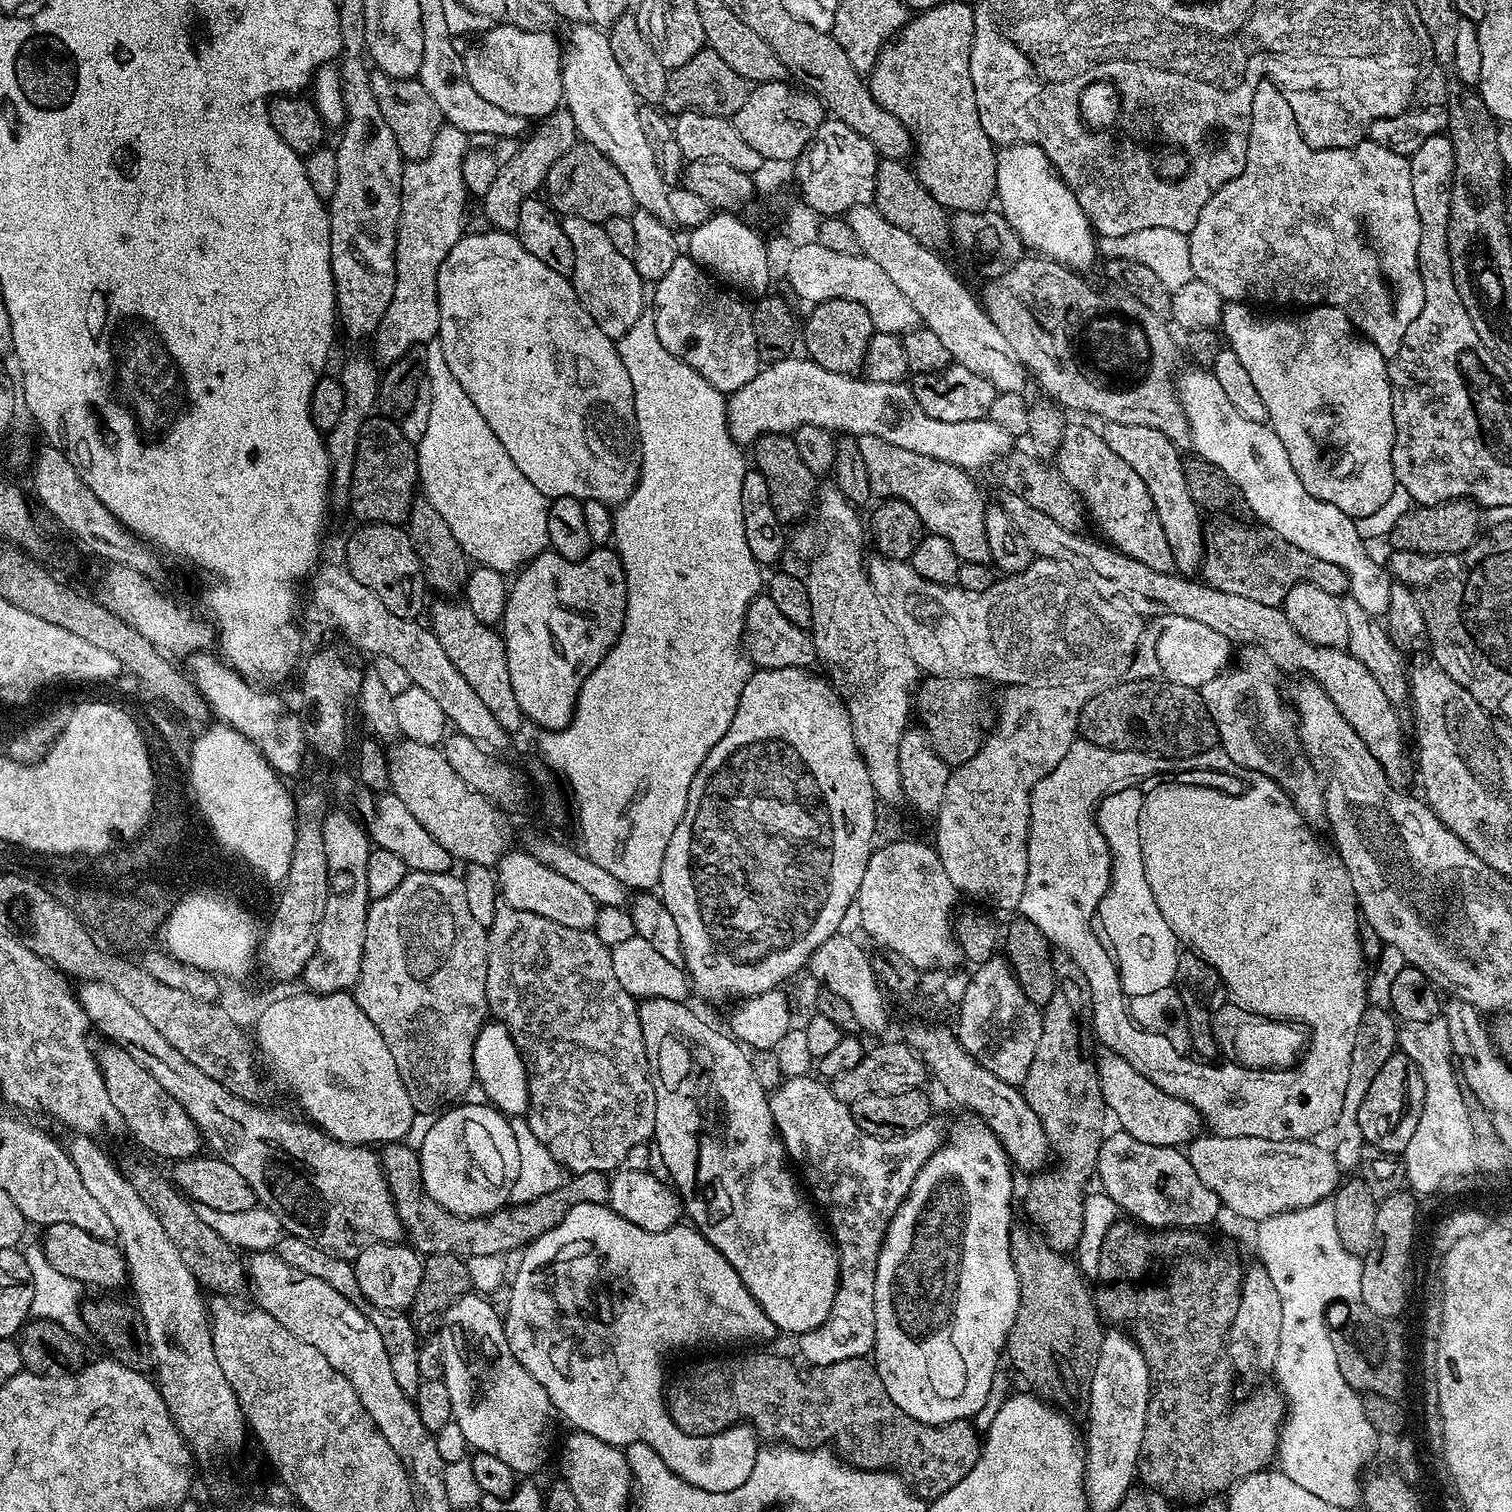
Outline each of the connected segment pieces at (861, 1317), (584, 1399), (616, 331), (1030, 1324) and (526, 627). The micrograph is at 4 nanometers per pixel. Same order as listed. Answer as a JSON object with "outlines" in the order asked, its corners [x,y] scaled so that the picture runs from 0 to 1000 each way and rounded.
{"outlines":[[[[537,710],[521,712],[514,720],[510,720],[508,731],[521,767],[527,773],[529,772],[532,774],[531,782],[533,786],[534,782],[534,788],[536,791],[537,788],[538,791],[536,793],[546,805],[547,812],[556,831],[556,851],[552,856],[552,864],[549,864],[546,874],[539,882],[540,889],[532,889],[529,894],[534,899],[532,900],[535,903],[541,905],[557,901],[560,898],[573,897],[578,890],[578,843],[585,815],[595,796],[601,792],[607,774],[622,759],[623,751],[616,742],[599,751],[583,753],[573,750],[573,747],[565,742],[563,732],[552,726],[550,719]]],[[[386,796],[380,798],[380,800],[377,800],[377,803],[374,803],[374,806],[369,808],[369,811],[366,811],[366,813],[361,813],[361,816],[358,816],[353,823],[346,826],[346,831],[347,834],[345,835],[341,845],[338,845],[337,847],[339,855],[337,868],[333,871],[333,876],[340,897],[343,898],[343,901],[360,918],[364,931],[368,935],[370,933],[379,942],[378,944],[380,946],[392,949],[393,951],[397,951],[398,954],[408,956],[419,955],[430,956],[434,960],[435,964],[440,967],[442,972],[448,978],[456,980],[456,983],[462,983],[468,987],[482,987],[491,983],[491,980],[493,980],[493,978],[496,976],[496,972],[499,972],[501,960],[499,944],[494,940],[487,940],[479,947],[476,947],[472,950],[457,950],[444,940],[444,936],[442,935],[440,928],[439,896],[444,892],[458,892],[460,889],[484,889],[486,886],[497,886],[499,884],[503,886],[507,886],[511,883],[514,883],[515,881],[512,874],[507,872],[504,864],[501,864],[496,853],[493,853],[485,837],[483,837],[480,832],[478,832],[476,827],[463,815],[463,813],[450,808],[446,812],[441,812],[440,815],[431,815],[426,813],[425,811],[421,811],[419,808],[415,808],[402,796]]],[[[374,143],[370,149],[374,152],[374,157],[377,157],[377,163],[380,163],[380,179],[377,185],[388,208],[396,213],[398,221],[409,226],[427,205],[427,186],[418,175],[417,169],[409,168],[399,148]]],[[[670,812],[668,819],[669,834],[675,849],[675,863],[671,872],[671,877],[667,883],[665,899],[672,904],[672,907],[680,915],[683,915],[685,920],[691,927],[698,930],[704,930],[708,926],[716,927],[721,919],[724,911],[724,903],[729,893],[731,880],[729,871],[725,866],[723,853],[720,853],[716,842],[712,836],[703,828],[698,828],[682,812]]],[[[402,361],[392,362],[389,368],[384,370],[375,370],[366,364],[360,364],[343,376],[341,379],[340,383],[341,384],[339,385],[339,384],[335,390],[332,409],[332,423],[335,430],[335,440],[337,443],[337,454],[340,454],[340,462],[343,464],[345,474],[347,477],[353,476],[357,481],[357,483],[368,484],[370,481],[374,481],[378,478],[379,472],[381,472],[381,465],[382,464],[382,459],[385,456],[385,451],[388,451],[388,448],[396,440],[398,435],[401,435],[401,433],[405,429],[406,425],[410,421],[410,417],[413,413],[413,407],[414,406],[414,396],[415,395],[413,375],[409,367]]]]}

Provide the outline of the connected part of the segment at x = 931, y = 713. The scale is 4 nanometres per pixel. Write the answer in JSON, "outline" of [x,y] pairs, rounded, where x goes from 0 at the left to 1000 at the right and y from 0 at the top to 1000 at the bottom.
{"outline":[[[612,446],[608,450],[607,454],[604,458],[604,471],[610,479],[610,483],[614,487],[614,492],[628,507],[638,505],[651,492],[652,486],[652,479],[651,481],[651,458],[649,450],[644,450],[642,447],[615,447]]]}

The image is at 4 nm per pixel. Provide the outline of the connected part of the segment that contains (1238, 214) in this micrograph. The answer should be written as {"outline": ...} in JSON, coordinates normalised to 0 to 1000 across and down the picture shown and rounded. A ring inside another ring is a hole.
{"outline":[[[835,52],[832,54],[832,58],[829,61],[828,75],[827,75],[827,86],[827,93],[824,97],[824,103],[823,104],[823,112],[817,115],[813,120],[811,120],[806,126],[802,129],[800,134],[798,134],[798,136],[795,136],[795,142],[792,142],[792,147],[790,149],[790,152],[785,154],[787,160],[787,176],[788,177],[788,182],[790,185],[798,187],[798,189],[803,189],[803,192],[806,192],[806,194],[809,196],[812,200],[825,200],[831,198],[833,201],[860,201],[857,202],[870,202],[872,201],[879,201],[885,205],[888,205],[897,216],[897,219],[905,225],[909,229],[911,229],[913,233],[916,237],[920,237],[922,234],[925,234],[925,231],[927,229],[927,224],[930,224],[930,218],[933,218],[933,213],[935,213],[935,210],[938,210],[938,208],[942,202],[942,190],[940,189],[940,184],[938,179],[938,157],[939,157],[939,145],[938,144],[938,139],[935,137],[935,123],[933,118],[933,110],[931,109],[932,104],[927,102],[922,102],[922,99],[917,99],[917,97],[911,97],[909,93],[904,91],[896,95],[895,98],[868,98],[865,96],[865,93],[862,92],[860,82],[856,78],[856,73],[855,67],[852,67],[849,64],[849,61],[844,56],[841,56],[839,52]]]}

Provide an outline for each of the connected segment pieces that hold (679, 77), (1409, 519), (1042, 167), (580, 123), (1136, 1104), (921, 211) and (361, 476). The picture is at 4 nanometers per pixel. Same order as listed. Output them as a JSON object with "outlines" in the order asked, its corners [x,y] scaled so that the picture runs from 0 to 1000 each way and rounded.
{"outlines":[[[[467,30],[462,36],[459,36],[456,41],[442,47],[438,71],[442,75],[464,74],[470,77],[484,78],[491,70],[491,67],[493,67],[495,60],[495,54],[485,49],[485,46],[480,44],[479,39]]],[[[958,331],[956,333],[943,333],[941,335],[935,335],[930,340],[927,340],[927,343],[925,343],[925,345],[921,349],[917,355],[917,359],[921,359],[920,362],[924,365],[937,365],[941,368],[956,368],[957,365],[966,365],[974,360],[979,354],[980,349],[979,349],[979,337],[974,333],[972,331]]],[[[667,95],[661,99],[659,132],[665,147],[668,147],[678,165],[683,166],[683,164],[686,170],[696,172],[710,179],[718,179],[726,172],[726,159],[722,146],[686,95]]],[[[391,15],[382,16],[378,20],[379,21],[376,24],[376,29],[374,26],[374,31],[372,34],[370,48],[373,58],[372,69],[380,78],[380,83],[383,92],[396,99],[407,110],[409,115],[411,115],[411,118],[414,118],[414,123],[417,123],[417,128],[419,128],[419,134],[423,140],[433,142],[433,144],[436,146],[444,146],[444,142],[442,136],[442,122],[439,121],[438,115],[435,112],[435,107],[433,104],[433,99],[430,97],[430,94],[427,94],[425,81],[422,81],[423,69],[420,60],[417,58],[414,50],[411,49],[411,46],[409,44],[405,34],[403,33],[401,23]]],[[[729,692],[724,696],[726,713],[729,718],[729,726],[731,733],[739,741],[740,748],[747,750],[747,753],[753,753],[753,755],[759,755],[761,758],[771,758],[777,759],[785,757],[795,749],[794,735],[784,728],[771,724],[766,718],[763,718],[745,700],[742,700],[737,694]]],[[[583,105],[579,116],[579,140],[586,144],[586,147],[591,147],[594,152],[599,152],[602,157],[604,157],[610,163],[617,165],[624,165],[630,158],[628,140],[617,131],[610,123],[605,113],[597,106]]],[[[251,274],[243,276],[243,278],[238,282],[237,287],[237,298],[233,312],[233,324],[229,331],[229,335],[233,335],[233,340],[236,341],[236,345],[241,347],[261,347],[263,348],[269,345],[270,339],[272,337],[274,329],[276,325],[275,298],[276,294],[272,294],[269,287],[266,287],[263,278],[257,278],[257,276]]]]}

